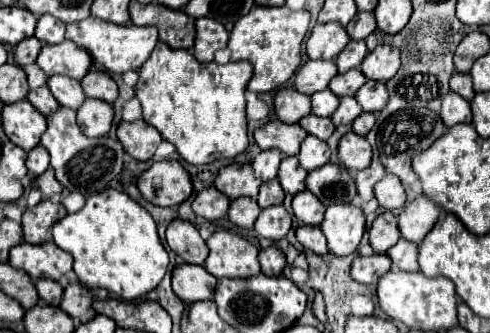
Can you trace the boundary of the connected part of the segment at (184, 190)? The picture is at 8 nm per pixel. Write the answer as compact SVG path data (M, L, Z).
M177 160L155 162L139 176L137 188L155 206L177 206L193 192L189 172Z

